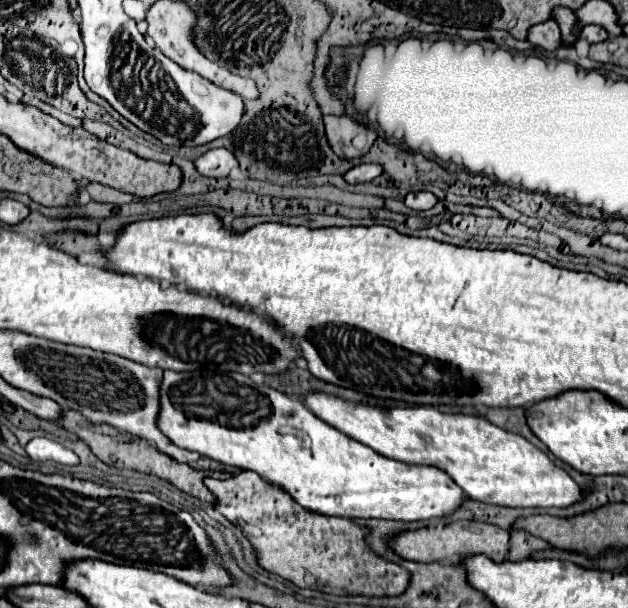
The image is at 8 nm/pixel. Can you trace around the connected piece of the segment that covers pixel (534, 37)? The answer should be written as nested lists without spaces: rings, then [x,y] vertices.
[[[550,20],[532,26],[528,30],[528,42],[532,42],[534,46],[540,46],[544,50],[556,50],[558,48],[558,38],[550,38]]]

